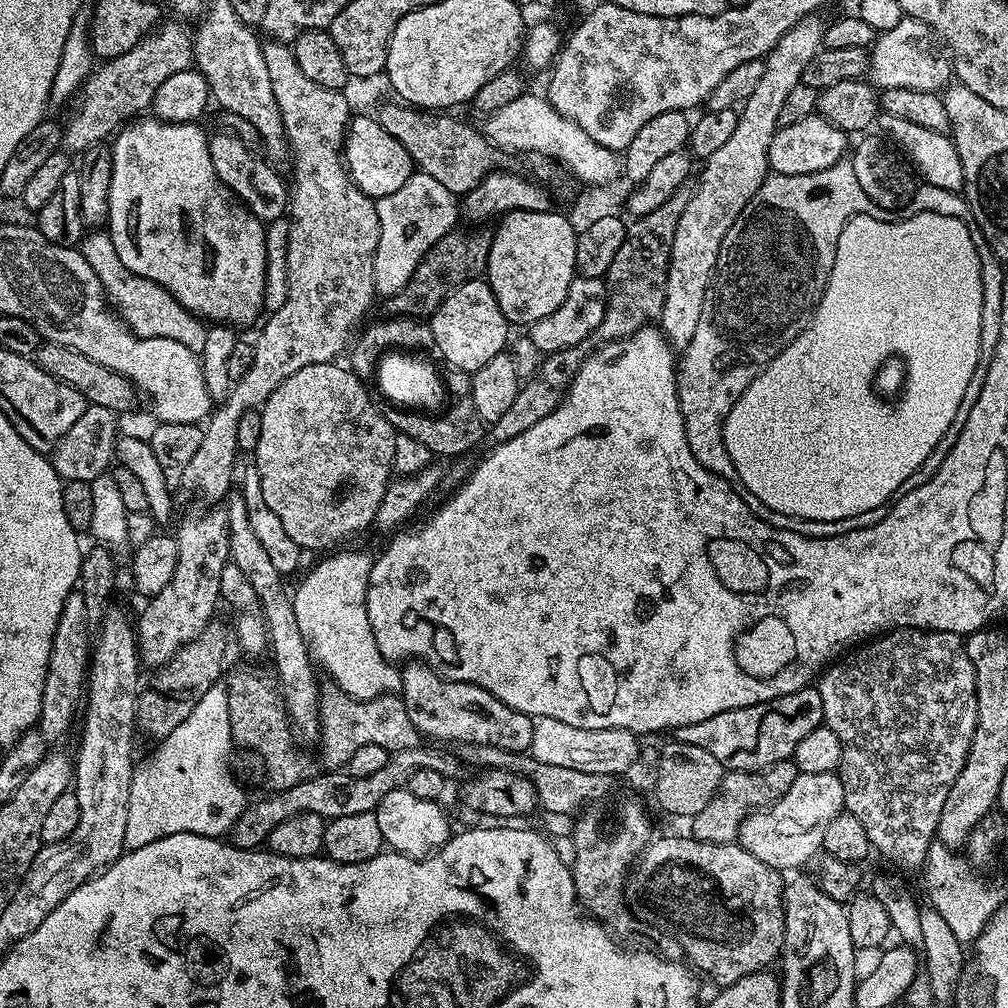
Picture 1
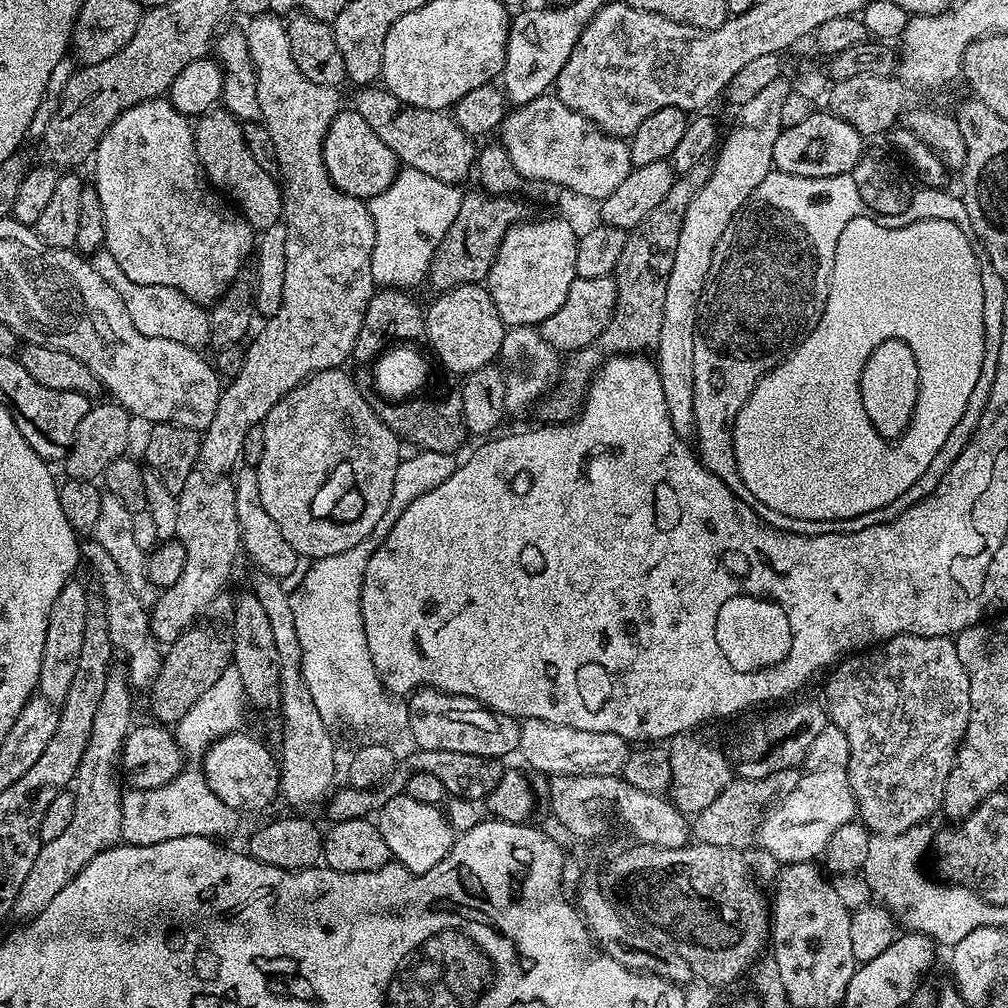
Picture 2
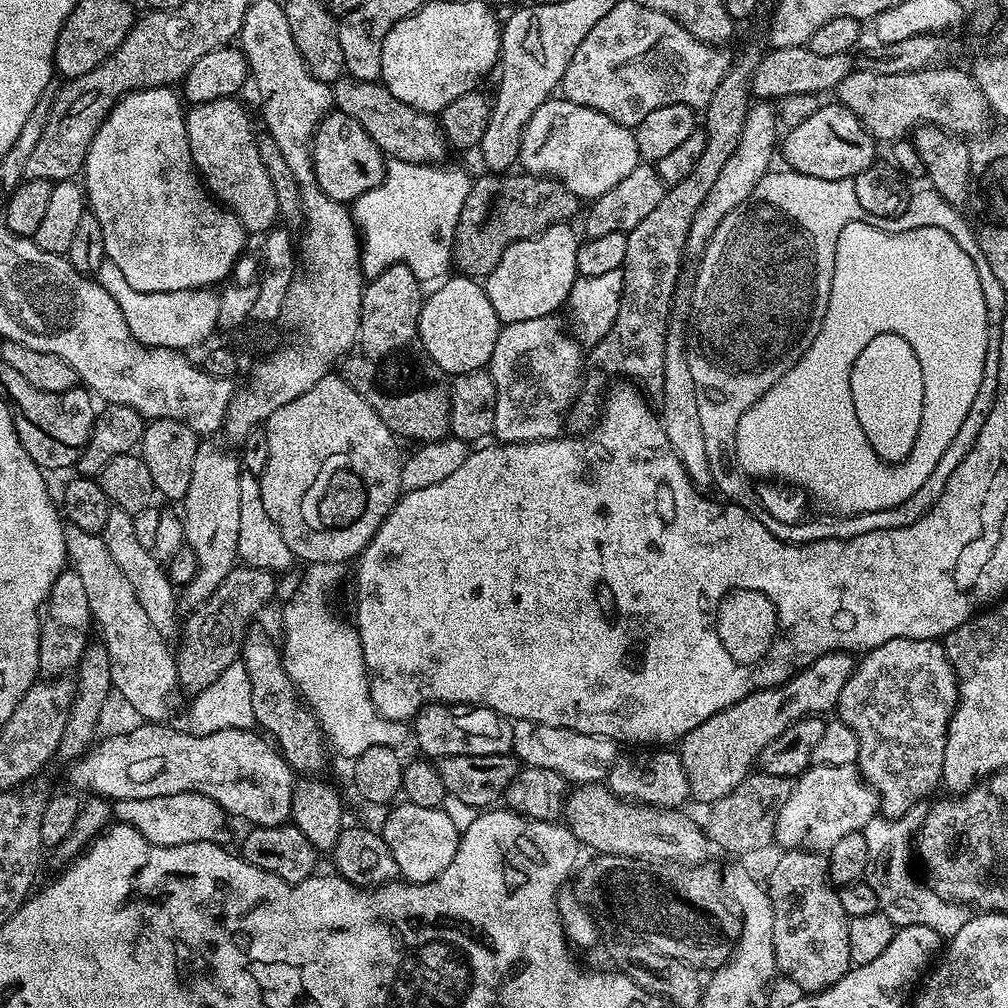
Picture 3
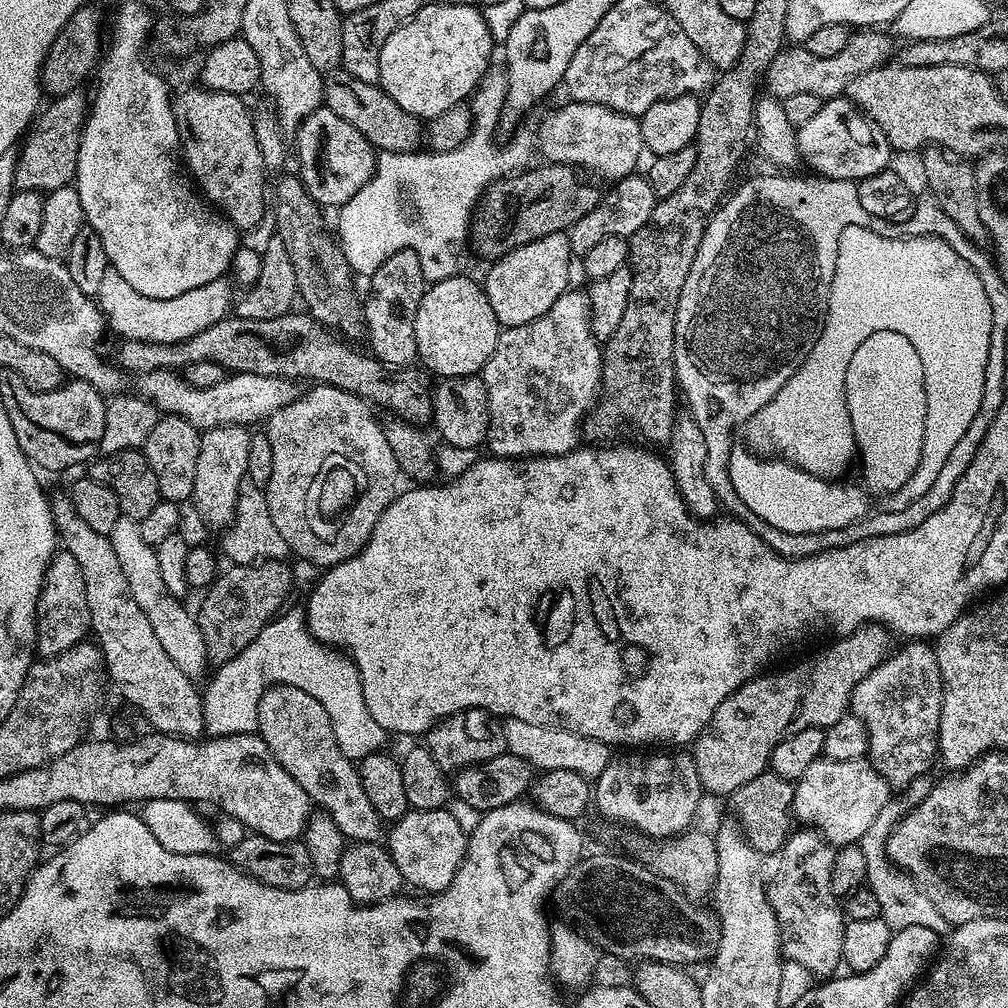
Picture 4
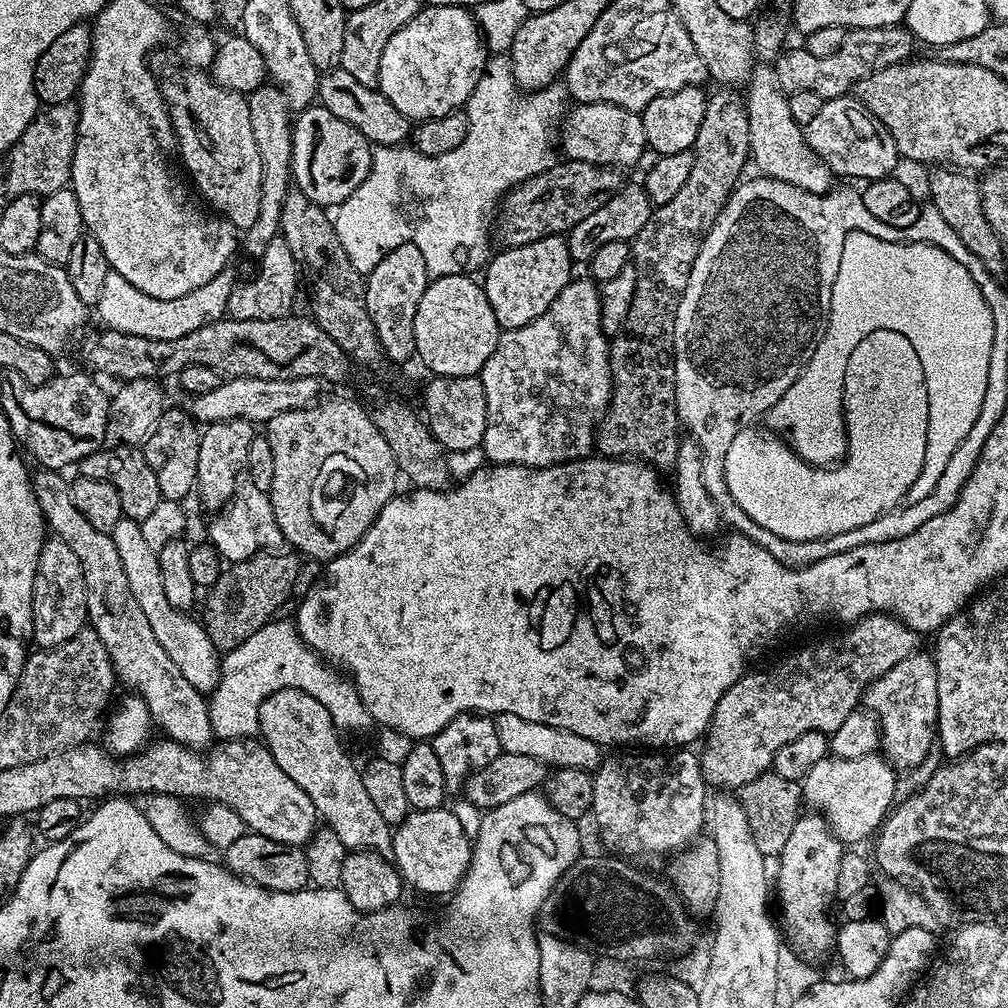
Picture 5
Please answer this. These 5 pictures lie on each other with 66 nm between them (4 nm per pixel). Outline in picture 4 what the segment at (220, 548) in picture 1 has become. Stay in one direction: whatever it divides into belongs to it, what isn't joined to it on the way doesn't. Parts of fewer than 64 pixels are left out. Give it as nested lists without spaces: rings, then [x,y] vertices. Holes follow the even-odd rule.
[[[227,424],[200,433],[198,471],[194,474],[191,503],[212,528],[227,529],[236,513],[240,481],[247,477],[247,448],[253,433],[239,424]]]

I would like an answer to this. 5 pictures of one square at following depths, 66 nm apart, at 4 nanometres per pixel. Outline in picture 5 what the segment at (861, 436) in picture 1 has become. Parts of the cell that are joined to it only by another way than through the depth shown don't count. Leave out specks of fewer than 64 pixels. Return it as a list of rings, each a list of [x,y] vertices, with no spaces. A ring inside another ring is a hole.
[[[865,232],[848,235],[846,242],[842,242],[842,258],[838,262],[838,278],[834,278],[824,336],[794,386],[790,386],[790,390],[786,390],[786,394],[782,394],[766,414],[767,427],[786,438],[792,451],[816,468],[835,466],[844,460],[848,452],[848,427],[844,425],[846,366],[850,363],[850,354],[854,354],[855,348],[862,346],[862,341],[878,326],[892,328],[910,338],[928,381],[926,460],[922,474],[918,474],[918,480],[910,486],[903,499],[904,504],[922,502],[922,498],[938,486],[938,478],[942,478],[946,471],[946,462],[954,458],[954,450],[958,450],[962,438],[970,434],[970,426],[974,426],[978,410],[982,410],[986,374],[990,374],[990,350],[994,346],[994,318],[990,314],[990,306],[986,306],[986,298],[982,298],[982,290],[978,290],[970,270],[938,246],[882,242],[882,238],[874,238],[874,234]]]

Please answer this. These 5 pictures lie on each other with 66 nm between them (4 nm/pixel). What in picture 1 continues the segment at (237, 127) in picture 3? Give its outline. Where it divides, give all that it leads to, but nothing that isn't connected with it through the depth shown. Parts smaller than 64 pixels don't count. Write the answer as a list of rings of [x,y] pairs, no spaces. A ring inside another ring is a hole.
[[[223,130],[209,135],[208,149],[210,162],[214,162],[214,170],[224,185],[232,191],[237,200],[243,202],[257,218],[265,222],[281,219],[289,211],[290,188],[284,180],[268,164],[263,164],[256,157],[257,153],[243,142]]]

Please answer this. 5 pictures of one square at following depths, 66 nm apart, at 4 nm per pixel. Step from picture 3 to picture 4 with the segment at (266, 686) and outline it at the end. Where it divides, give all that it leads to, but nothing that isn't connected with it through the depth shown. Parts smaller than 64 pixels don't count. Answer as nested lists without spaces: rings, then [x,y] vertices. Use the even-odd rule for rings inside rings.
[[[272,684],[264,689],[258,702],[258,726],[256,732],[270,746],[270,754],[278,758],[282,770],[306,790],[309,801],[332,815],[338,822],[338,830],[349,841],[374,840],[382,836],[382,819],[375,812],[370,799],[359,781],[357,765],[342,754],[338,738],[330,726],[330,714],[322,710],[318,698],[310,698],[306,690],[289,684]]]

